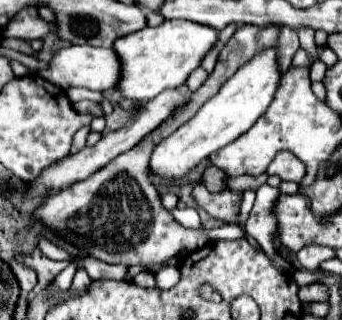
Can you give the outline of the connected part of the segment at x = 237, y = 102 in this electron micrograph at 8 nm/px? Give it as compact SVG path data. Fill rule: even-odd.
M277 47L259 51L243 67L239 67L239 71L219 89L219 93L213 95L209 101L205 101L201 109L187 123L183 123L175 133L171 133L155 147L149 167L157 175L167 179L177 179L187 175L197 163L209 159L211 153L219 151L221 147L243 135L267 111L267 107L275 97L279 81L281 81L281 69L279 69Z

